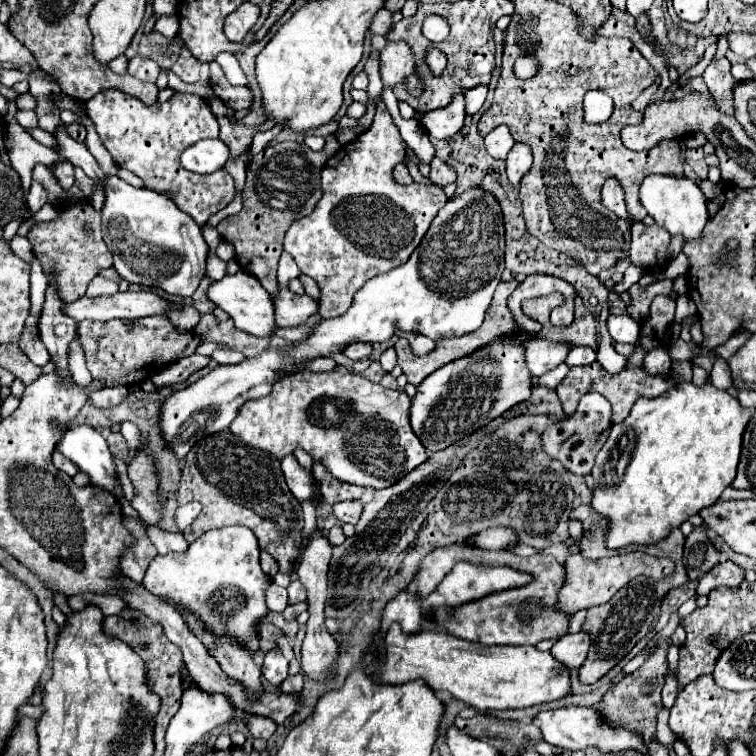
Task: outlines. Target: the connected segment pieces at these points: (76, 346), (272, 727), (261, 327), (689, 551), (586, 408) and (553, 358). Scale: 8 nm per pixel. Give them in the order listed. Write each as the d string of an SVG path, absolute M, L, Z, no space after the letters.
M78 332L74 336L74 342L70 342L70 370L72 370L72 376L74 376L74 382L78 386L88 386L92 382L92 376L84 364L84 350L80 346L80 338L78 338Z
M250 716L248 718L248 730L254 738L262 738L262 740L268 740L274 732L276 732L276 722L270 720L270 718L264 718L264 716Z
M242 270L232 276L224 276L220 282L210 284L210 288L206 290L206 296L214 306L218 306L230 314L230 318L234 320L238 330L244 330L244 332L260 336L260 338L272 336L272 332L276 328L274 326L274 304L272 304L270 294L266 294L262 284L258 284L258 280L254 280L254 276L250 276Z
M694 528L690 536L686 536L684 544L684 566L690 580L698 580L708 570L712 570L718 564L720 550L712 546L712 542L706 538L704 528Z
M598 392L584 394L580 398L578 410L574 412L572 418L556 422L544 432L544 436L542 436L544 452L550 458L560 460L576 476L588 476L594 466L596 452L602 448L602 444L606 442L606 436L610 434L610 426L612 426L610 424L610 402L604 396L600 396Z
M534 338L524 344L524 350L526 350L526 366L532 374L532 378L540 378L548 370L554 370L558 364L564 362L570 346Z

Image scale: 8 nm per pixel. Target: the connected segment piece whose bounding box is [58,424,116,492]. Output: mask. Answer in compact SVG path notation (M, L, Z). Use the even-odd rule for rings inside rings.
M88 424L70 426L58 450L82 472L86 472L94 486L114 492L116 466L112 462L112 452L108 450L106 440L96 428L90 428Z

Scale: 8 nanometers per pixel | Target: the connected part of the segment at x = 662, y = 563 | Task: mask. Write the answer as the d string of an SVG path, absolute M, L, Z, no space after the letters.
M641 551L618 554L612 558L600 558L600 560L588 560L582 554L572 554L572 556L568 556L564 568L566 568L566 574L564 574L564 584L558 592L558 602L556 602L558 608L556 610L566 616L572 616L578 610L606 604L620 588L624 588L636 576L647 576L654 580L670 576L674 572L674 562L668 558L648 556Z

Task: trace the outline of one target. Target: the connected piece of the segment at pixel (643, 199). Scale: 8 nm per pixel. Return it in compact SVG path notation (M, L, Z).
M648 174L640 184L640 204L648 210L654 222L666 228L670 234L682 234L684 240L698 238L702 228L708 222L708 208L706 198L700 192L698 184L690 178L672 176L672 174Z

